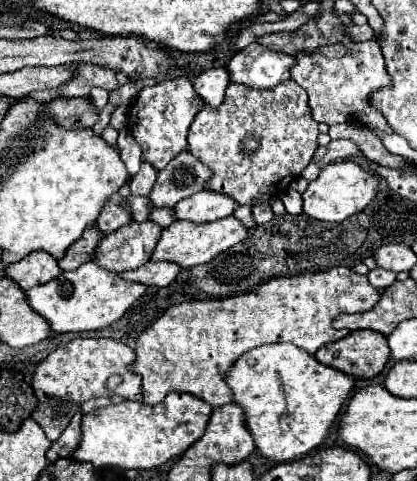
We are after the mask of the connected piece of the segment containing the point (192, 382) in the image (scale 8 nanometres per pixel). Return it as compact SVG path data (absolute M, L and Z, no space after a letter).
M339 266L323 272L273 278L253 292L229 298L175 304L137 338L133 372L143 378L143 402L159 404L169 392L189 392L213 408L229 404L233 402L233 392L225 384L225 372L237 356L273 342L291 342L315 354L321 346L349 334L349 330L335 330L331 326L339 314L365 312L379 298L381 292L369 284L367 276Z

